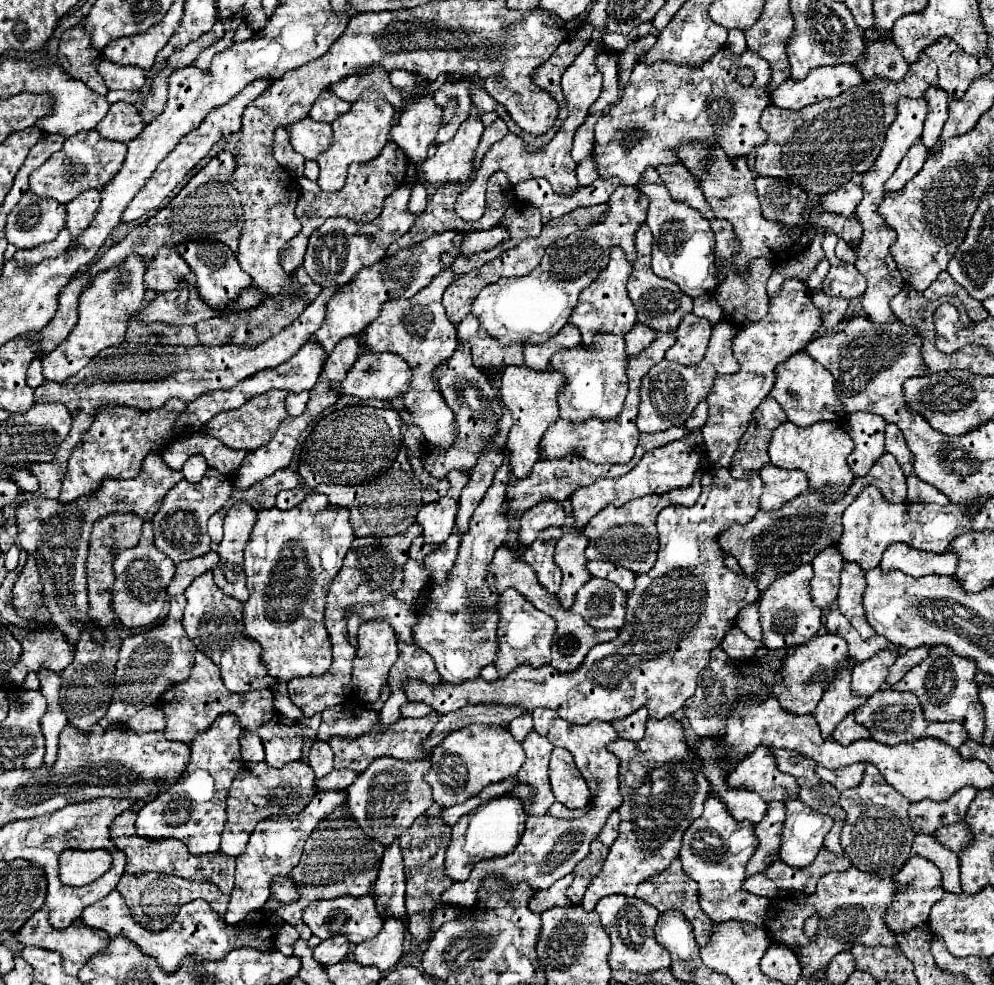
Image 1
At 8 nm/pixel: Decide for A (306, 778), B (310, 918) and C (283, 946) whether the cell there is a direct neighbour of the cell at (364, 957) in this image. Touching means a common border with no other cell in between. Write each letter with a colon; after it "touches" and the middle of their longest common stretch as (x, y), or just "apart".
A: apart
B: touches (371, 937)
C: apart

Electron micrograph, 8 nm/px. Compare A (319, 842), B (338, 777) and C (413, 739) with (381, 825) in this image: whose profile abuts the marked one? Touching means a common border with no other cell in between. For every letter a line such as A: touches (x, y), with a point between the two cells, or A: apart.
A: touches (362, 829)
B: touches (352, 782)
C: touches (393, 757)

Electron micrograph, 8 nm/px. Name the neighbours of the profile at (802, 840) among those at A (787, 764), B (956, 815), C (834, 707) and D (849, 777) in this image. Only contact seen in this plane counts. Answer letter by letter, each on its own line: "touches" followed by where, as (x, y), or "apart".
A: touches (814, 809)
B: apart
C: apart
D: apart

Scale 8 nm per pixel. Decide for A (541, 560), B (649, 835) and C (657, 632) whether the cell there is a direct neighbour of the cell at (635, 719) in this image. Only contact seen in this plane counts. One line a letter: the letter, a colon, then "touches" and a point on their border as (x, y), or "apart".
A: apart
B: touches (642, 736)
C: touches (633, 713)

